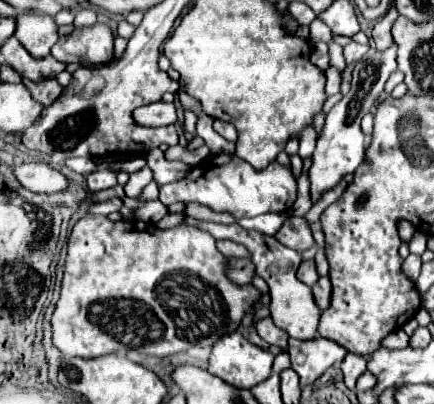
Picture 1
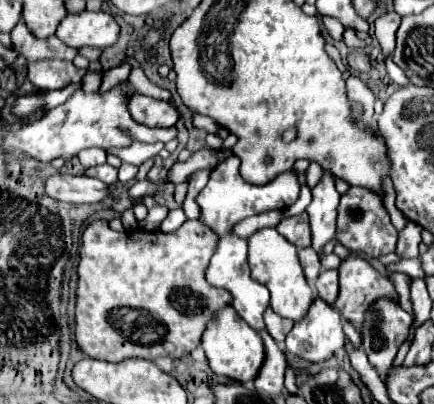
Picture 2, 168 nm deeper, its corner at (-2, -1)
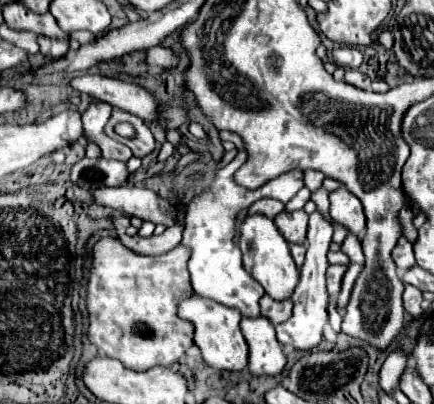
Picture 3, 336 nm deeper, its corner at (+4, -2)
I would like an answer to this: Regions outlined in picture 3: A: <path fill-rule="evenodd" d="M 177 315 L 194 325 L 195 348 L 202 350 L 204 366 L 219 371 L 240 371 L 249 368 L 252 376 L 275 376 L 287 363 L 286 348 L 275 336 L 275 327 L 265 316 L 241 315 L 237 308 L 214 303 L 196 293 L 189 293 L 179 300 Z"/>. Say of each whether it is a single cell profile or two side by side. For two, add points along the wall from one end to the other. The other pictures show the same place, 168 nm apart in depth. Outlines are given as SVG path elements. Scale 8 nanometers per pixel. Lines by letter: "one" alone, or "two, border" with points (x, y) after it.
A: two, border (241, 315), (239, 327), (248, 349), (247, 366)

